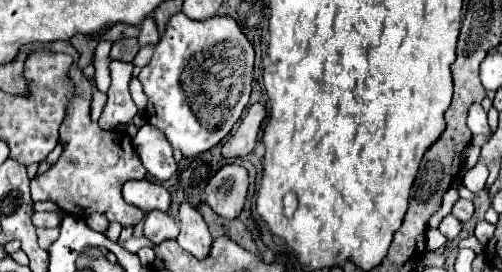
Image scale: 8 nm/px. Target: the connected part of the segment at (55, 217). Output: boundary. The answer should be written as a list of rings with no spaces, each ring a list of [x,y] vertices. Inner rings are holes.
[[[35,212],[35,214],[31,216],[31,222],[35,224],[36,228],[53,228],[58,227],[60,225],[62,217],[62,212]]]

